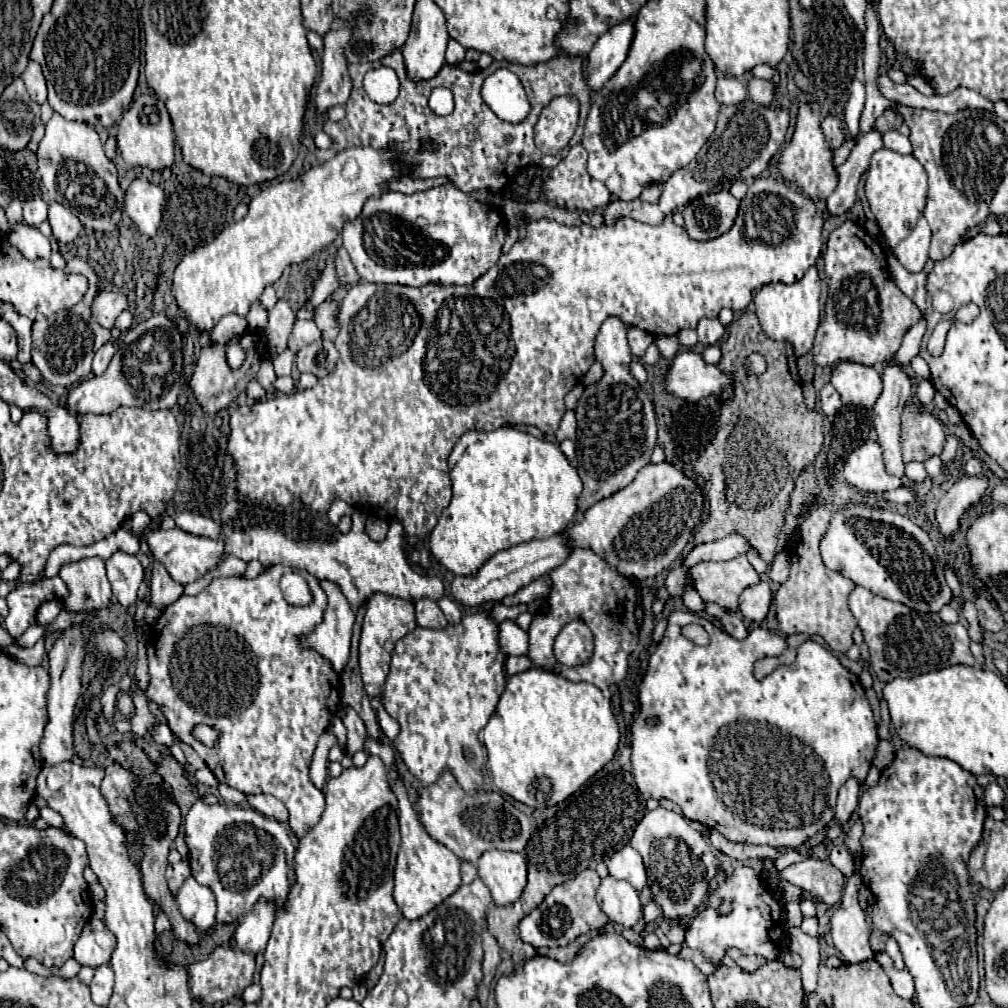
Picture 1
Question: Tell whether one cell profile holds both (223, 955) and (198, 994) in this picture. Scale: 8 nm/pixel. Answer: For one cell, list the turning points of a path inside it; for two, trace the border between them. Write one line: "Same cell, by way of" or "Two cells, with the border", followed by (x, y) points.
Same cell, by way of (222, 971), (204, 978)

